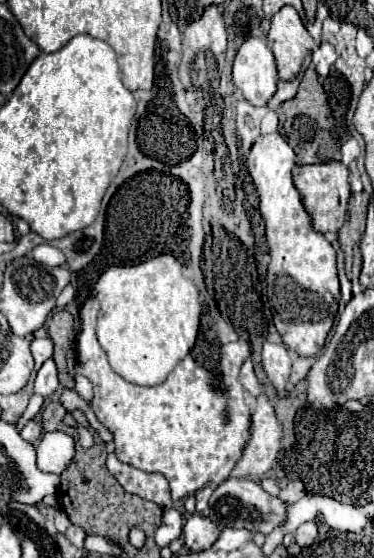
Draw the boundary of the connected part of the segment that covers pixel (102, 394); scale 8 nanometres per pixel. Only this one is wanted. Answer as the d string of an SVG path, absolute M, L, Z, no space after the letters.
M87 299L79 315L77 369L93 383L91 409L113 433L117 459L147 473L161 473L169 481L173 501L195 495L207 485L223 483L249 441L249 409L243 403L245 389L239 381L239 369L251 357L249 343L239 339L223 345L221 379L213 379L187 355L161 385L141 387L119 377L107 363L95 335L97 313L99 301Z

